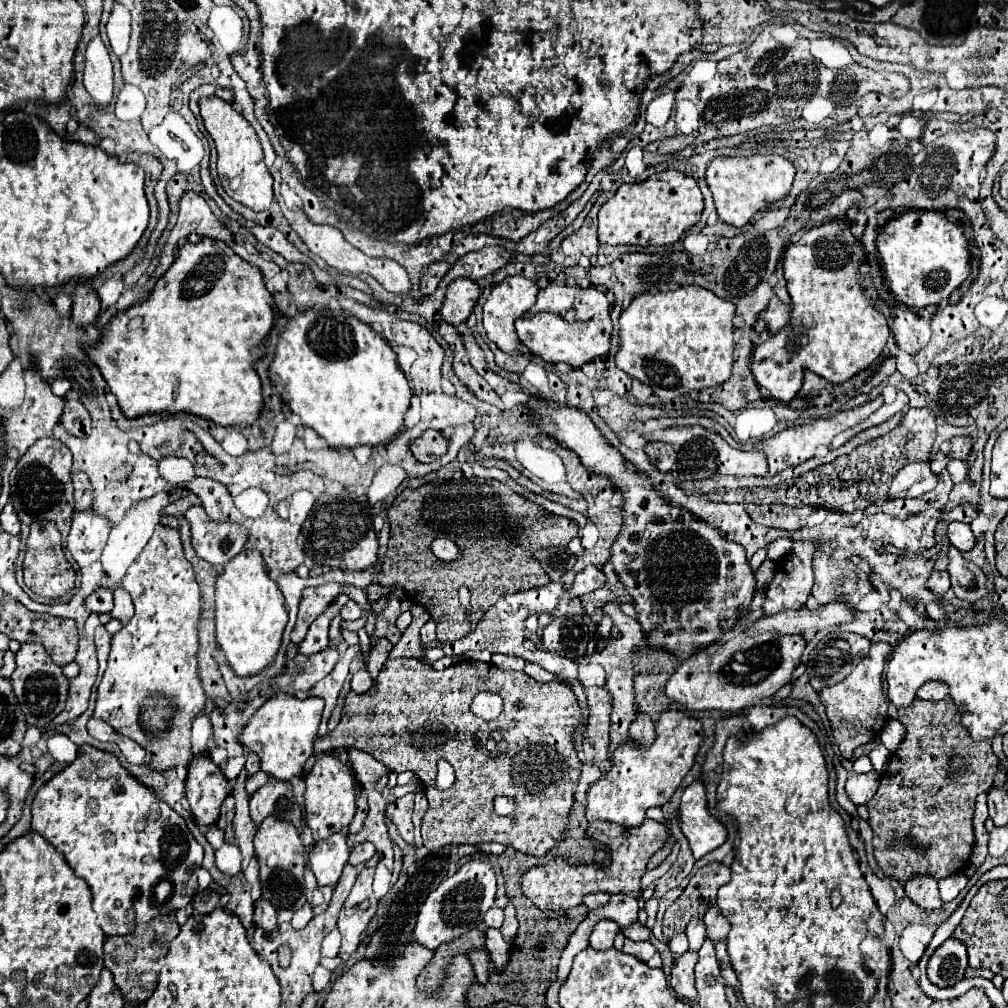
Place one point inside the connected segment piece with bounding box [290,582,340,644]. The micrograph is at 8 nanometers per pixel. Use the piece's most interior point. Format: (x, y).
(314, 601)

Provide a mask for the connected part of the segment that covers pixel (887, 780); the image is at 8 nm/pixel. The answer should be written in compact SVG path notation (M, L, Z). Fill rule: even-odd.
M950 698L942 702L914 700L910 706L898 710L898 714L906 736L890 756L876 796L866 804L870 814L868 824L874 830L874 856L880 870L902 884L920 874L930 874L940 882L964 870L970 862L974 846L974 802L978 794L992 788L998 758L990 742L970 742ZM950 754L966 754L970 758L970 774L958 778L954 786L942 782L942 762Z

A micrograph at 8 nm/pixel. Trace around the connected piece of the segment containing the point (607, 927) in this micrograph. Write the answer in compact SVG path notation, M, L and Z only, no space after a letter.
M600 920L594 928L592 928L592 936L590 936L590 946L594 950L608 950L612 948L614 936L620 932L620 926L612 920Z

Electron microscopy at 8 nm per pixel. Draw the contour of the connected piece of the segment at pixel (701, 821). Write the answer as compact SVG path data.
M700 780L692 782L684 790L678 812L682 832L690 842L694 858L702 858L704 854L716 850L728 838L726 826L708 810L706 788Z

